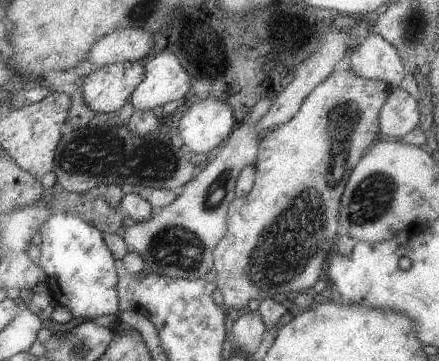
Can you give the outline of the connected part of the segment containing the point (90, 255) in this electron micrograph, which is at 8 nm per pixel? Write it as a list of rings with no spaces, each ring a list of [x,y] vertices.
[[[65,212],[49,216],[39,226],[38,233],[41,236],[38,265],[46,274],[46,286],[54,302],[67,308],[73,318],[94,319],[107,314],[117,315],[119,302],[115,260],[107,245],[103,242],[102,233],[84,220],[79,220],[77,216],[65,214]]]

